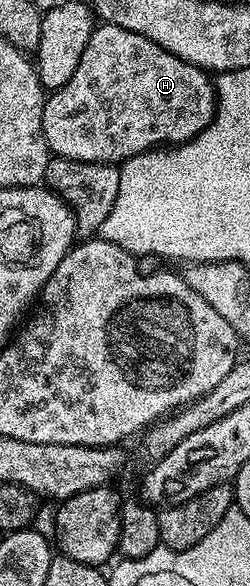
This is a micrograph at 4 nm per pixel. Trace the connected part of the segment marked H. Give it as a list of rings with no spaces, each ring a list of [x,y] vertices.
[[[101,23],[99,26],[93,27],[92,36],[86,42],[86,50],[82,50],[82,58],[78,58],[78,70],[74,70],[74,74],[70,74],[70,82],[66,82],[61,88],[55,89],[45,99],[42,130],[44,131],[44,141],[48,143],[49,153],[64,156],[67,160],[119,165],[131,156],[136,156],[139,152],[150,152],[157,146],[175,146],[185,144],[187,140],[193,140],[199,132],[206,130],[206,126],[212,123],[212,118],[215,115],[216,86],[213,77],[203,68],[170,54],[162,46],[158,46],[158,42],[150,42],[150,38],[146,38],[142,34],[122,30],[122,26]]]

